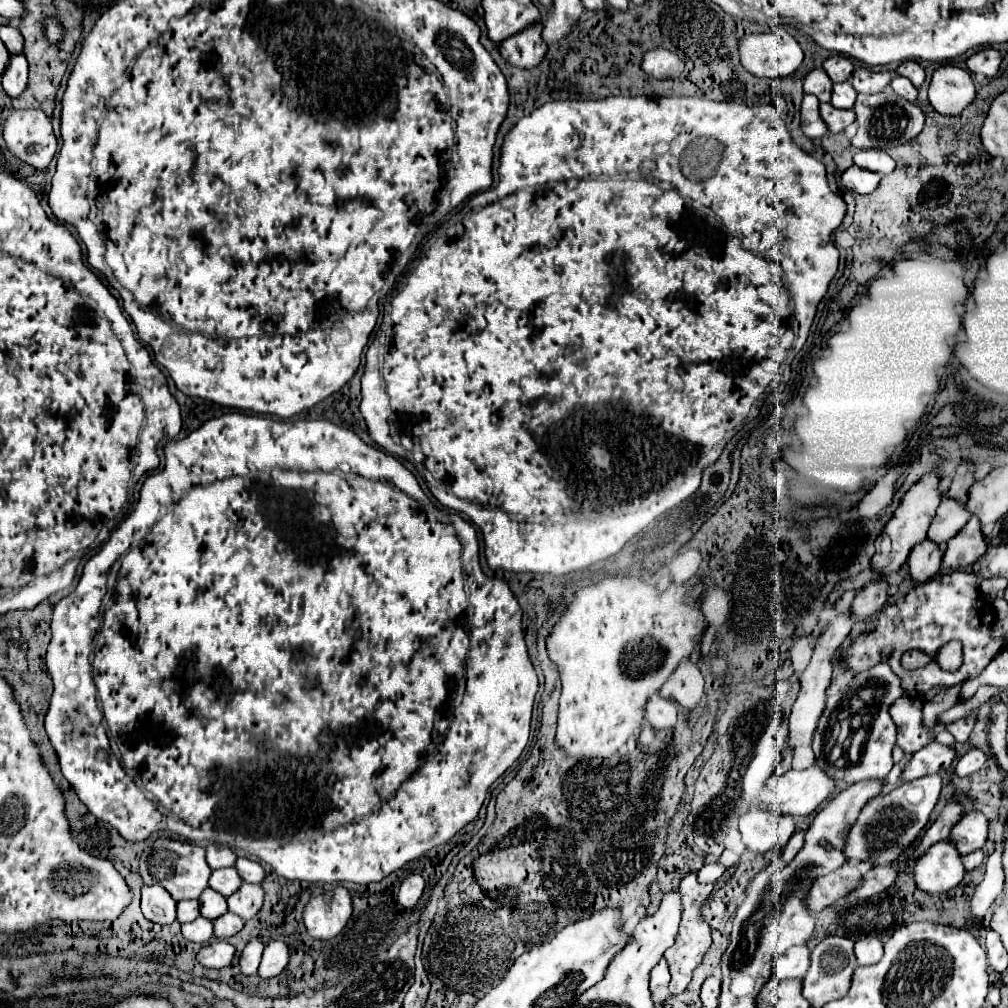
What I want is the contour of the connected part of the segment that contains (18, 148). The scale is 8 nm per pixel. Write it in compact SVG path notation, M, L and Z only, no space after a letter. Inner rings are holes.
M14 109L4 123L4 139L20 161L36 169L48 167L58 149L52 123L40 109Z

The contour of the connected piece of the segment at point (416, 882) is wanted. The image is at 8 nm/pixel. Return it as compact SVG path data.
M408 875L402 885L400 885L400 891L398 891L398 903L406 909L414 907L420 899L424 891L424 879L420 875Z

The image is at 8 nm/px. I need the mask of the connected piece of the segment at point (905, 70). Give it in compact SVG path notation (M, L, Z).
M904 61L898 69L896 69L896 75L902 75L902 77L908 77L916 87L920 87L926 79L926 73L924 69L916 63L916 61Z

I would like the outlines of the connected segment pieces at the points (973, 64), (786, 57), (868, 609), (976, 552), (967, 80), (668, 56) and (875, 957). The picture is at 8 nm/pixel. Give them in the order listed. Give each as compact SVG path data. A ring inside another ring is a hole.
M982 49L972 57L968 57L966 61L972 73L982 73L986 77L994 77L1000 71L1000 63L1002 63L1002 57L996 49Z
M784 29L748 35L740 43L740 59L756 77L784 77L798 69L804 53L798 41Z
M884 577L870 581L854 599L852 615L856 619L872 619L888 603L888 583Z
M972 517L966 527L960 529L960 533L946 543L942 565L948 569L962 569L974 563L980 555L984 555L986 549L988 541L982 533L982 525L976 517Z
M940 65L930 81L928 99L940 115L960 115L974 101L974 83L966 69Z
M658 47L644 55L642 69L644 69L644 73L648 73L654 79L674 79L682 73L684 61L678 55Z
M864 937L864 939L856 941L854 953L856 953L858 965L874 965L882 959L884 945L878 937Z

